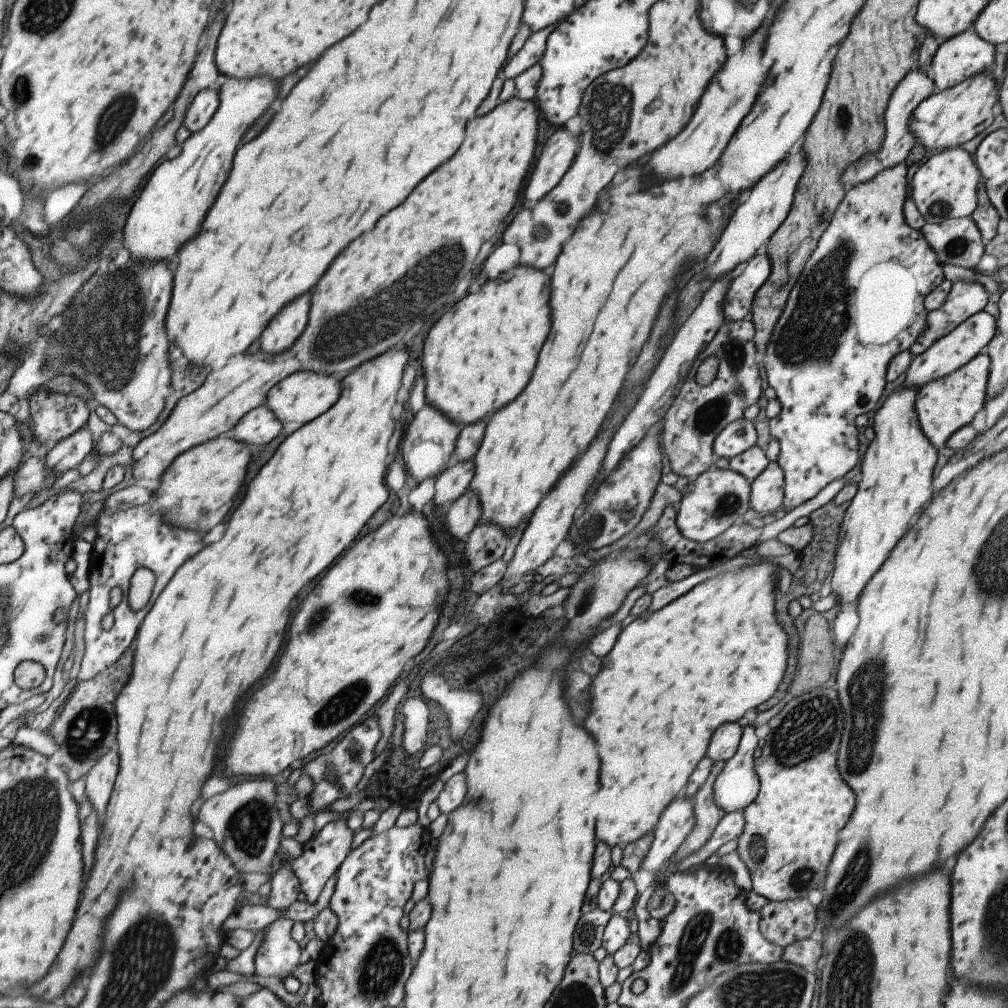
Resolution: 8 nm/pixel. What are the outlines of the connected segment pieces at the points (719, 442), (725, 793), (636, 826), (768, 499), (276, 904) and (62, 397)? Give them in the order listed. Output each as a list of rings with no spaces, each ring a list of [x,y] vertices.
[[[743,417],[727,424],[715,437],[712,451],[718,458],[733,458],[756,444],[757,433],[752,421]]]
[[[745,725],[735,751],[726,761],[725,766],[715,777],[712,786],[713,800],[719,808],[726,813],[733,811],[742,811],[747,805],[751,805],[758,793],[758,778],[755,774],[753,762],[753,750],[757,748],[757,736],[752,725]]]
[[[763,559],[762,562],[757,561],[741,567],[738,571],[720,572],[717,576],[712,576],[697,583],[689,592],[678,596],[663,608],[648,612],[649,616],[641,615],[636,617],[631,624],[627,624],[619,632],[611,652],[601,660],[599,674],[591,682],[593,702],[591,702],[589,718],[583,722],[585,730],[591,732],[591,736],[595,738],[595,742],[601,750],[599,752],[599,758],[601,758],[599,784],[601,784],[601,790],[609,794],[607,800],[603,802],[603,808],[601,808],[597,820],[595,820],[595,828],[593,827],[595,842],[605,840],[605,844],[609,844],[609,848],[619,846],[622,849],[626,844],[653,830],[661,811],[673,799],[681,796],[689,775],[695,770],[699,760],[706,756],[706,748],[712,732],[720,724],[736,723],[745,714],[745,710],[755,708],[758,704],[773,696],[773,692],[777,690],[777,686],[783,678],[785,660],[787,660],[787,636],[775,620],[775,608],[773,608],[773,604],[775,604],[776,573],[780,568],[775,563]]]
[[[777,460],[768,462],[767,466],[753,479],[753,482],[749,483],[749,508],[770,514],[782,504],[784,476]]]
[[[283,863],[270,876],[268,904],[275,909],[285,909],[297,898],[300,884],[289,863]]]
[[[41,385],[28,398],[29,423],[24,430],[30,429],[37,443],[53,446],[56,442],[73,434],[78,428],[85,426],[90,405],[71,394],[49,392]]]

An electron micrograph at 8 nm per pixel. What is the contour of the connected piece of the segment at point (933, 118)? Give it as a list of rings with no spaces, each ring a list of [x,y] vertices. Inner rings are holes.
[[[990,69],[974,74],[959,84],[931,94],[919,102],[908,125],[915,138],[921,140],[925,150],[937,152],[941,149],[960,147],[973,136],[981,134],[991,124],[991,107],[997,101],[998,91],[995,79],[991,75],[992,71]]]

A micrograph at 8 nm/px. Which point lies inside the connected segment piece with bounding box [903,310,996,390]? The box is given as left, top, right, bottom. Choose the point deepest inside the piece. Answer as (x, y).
(956, 348)

